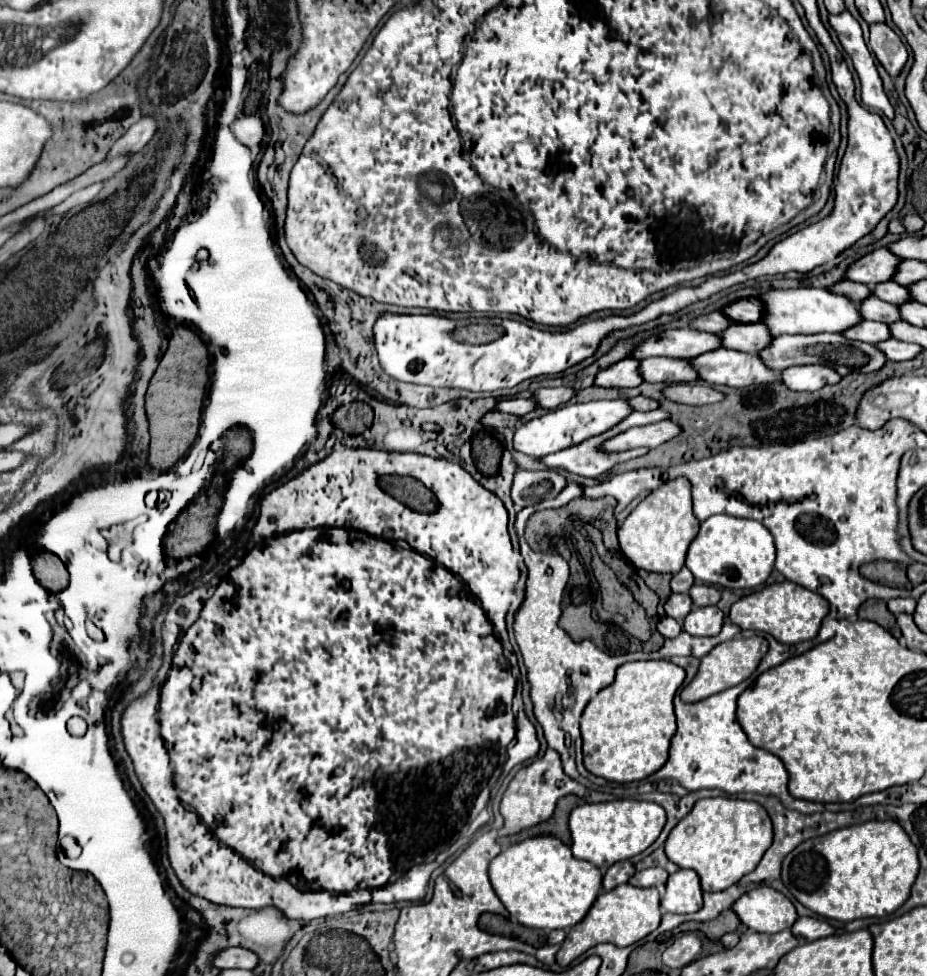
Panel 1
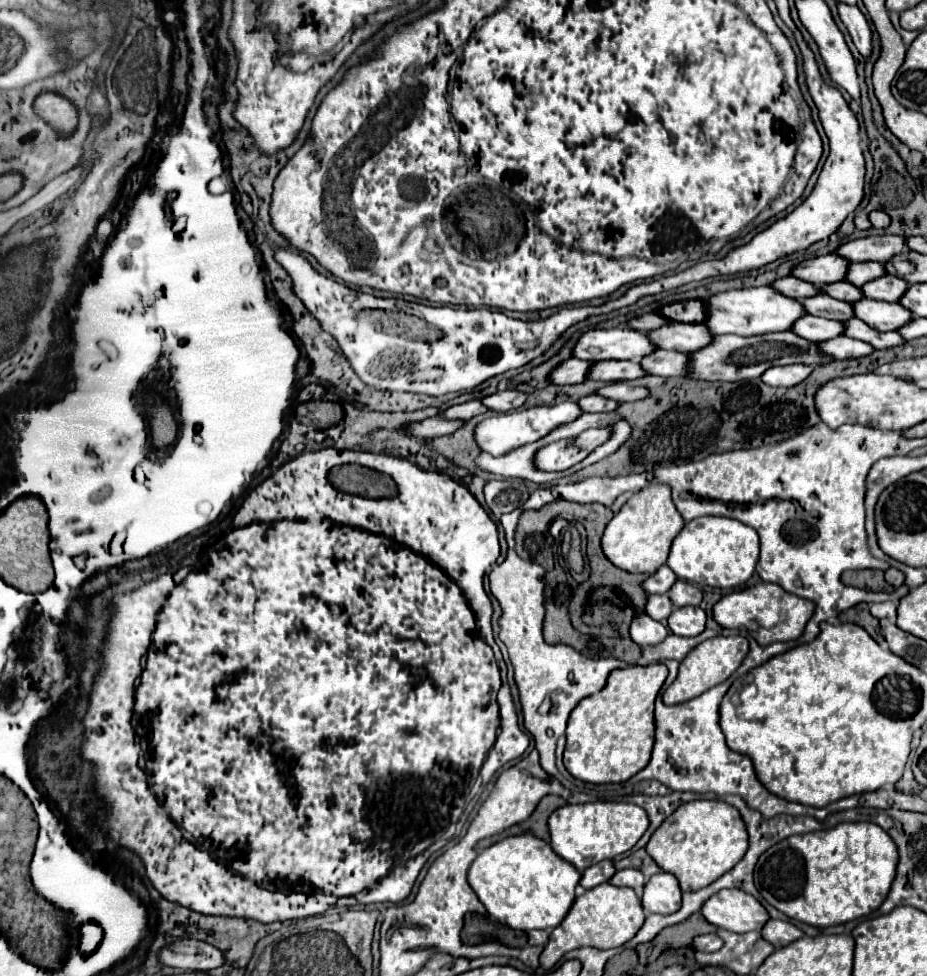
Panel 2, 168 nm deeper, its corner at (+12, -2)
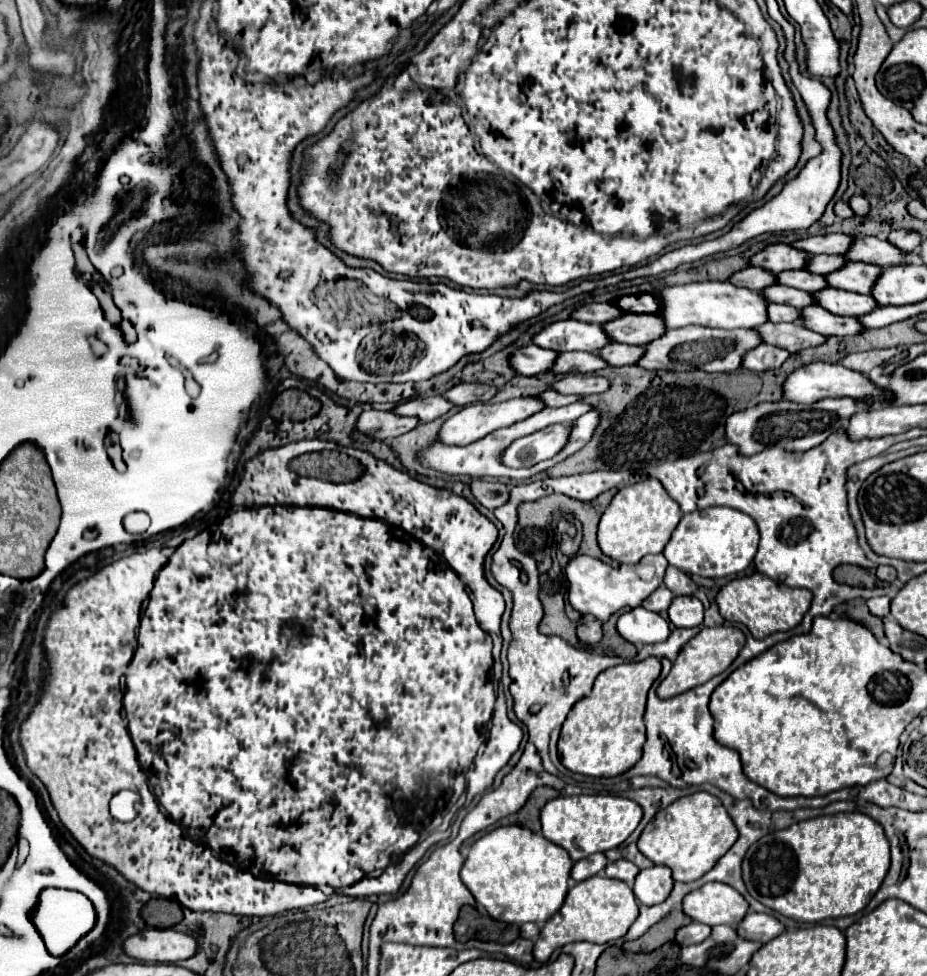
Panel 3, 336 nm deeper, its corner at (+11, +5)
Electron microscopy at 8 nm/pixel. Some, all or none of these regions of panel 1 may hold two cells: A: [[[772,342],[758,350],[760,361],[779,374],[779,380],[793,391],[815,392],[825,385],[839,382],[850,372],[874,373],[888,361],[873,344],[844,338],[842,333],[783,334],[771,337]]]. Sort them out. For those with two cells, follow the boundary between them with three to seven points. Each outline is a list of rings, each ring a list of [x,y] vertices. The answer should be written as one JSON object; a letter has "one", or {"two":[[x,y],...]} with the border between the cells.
{"A":{"two":[[778,373],[790,365],[827,364],[841,376]]}}

